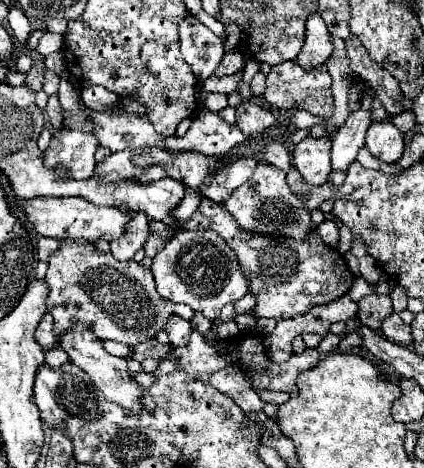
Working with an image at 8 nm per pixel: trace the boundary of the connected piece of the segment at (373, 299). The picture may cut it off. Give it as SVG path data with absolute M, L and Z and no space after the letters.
M369 294L365 298L361 298L359 302L359 320L373 328L379 330L379 322L391 312L391 296L379 296L379 294Z

